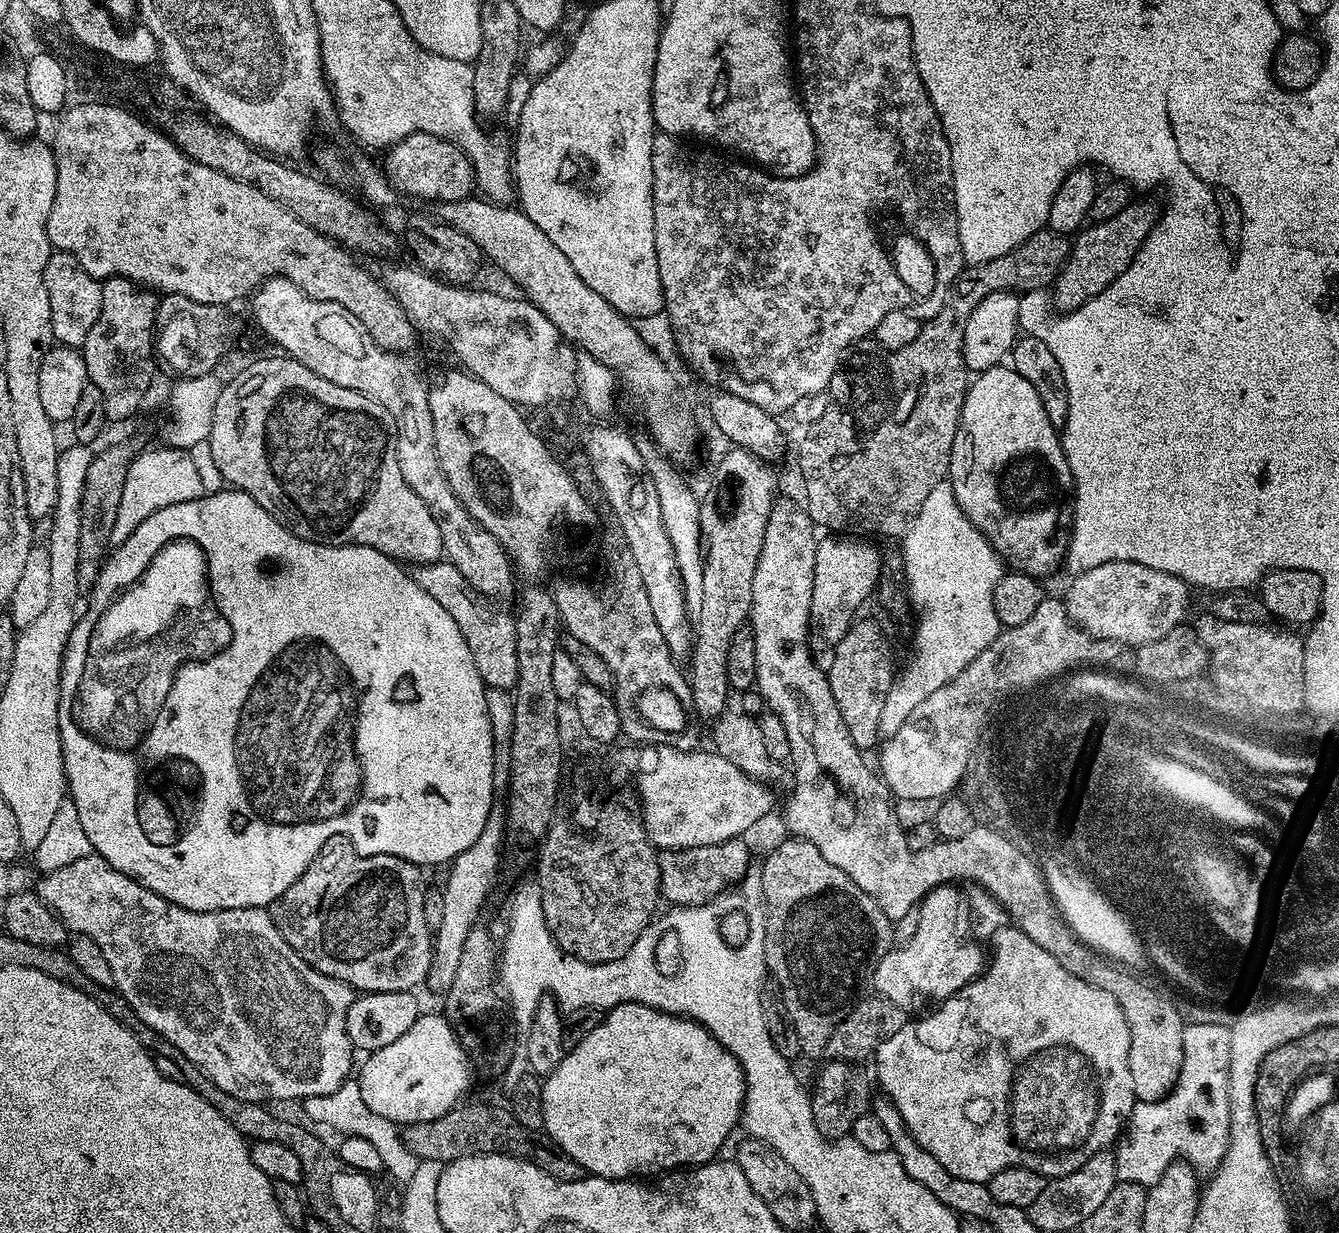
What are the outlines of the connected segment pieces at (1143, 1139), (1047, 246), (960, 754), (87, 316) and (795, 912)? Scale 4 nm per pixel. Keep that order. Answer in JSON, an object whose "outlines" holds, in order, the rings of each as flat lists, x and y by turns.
{"outlines":[[[1189,1023,1184,1029,1182,1046,1184,1057,1176,1085,1160,1100,1141,1100,1132,1108,1130,1129,1127,1136,1132,1139,1130,1150,1125,1152,1125,1160,1118,1164,1121,1181,1151,1186,1162,1178,1166,1169,1181,1158,1186,1158,1192,1166,1209,1164,1215,1166,1228,1149,1230,1138,1230,1034,1227,1024,1196,1025]],[[1051,230,1035,232,1033,236,1026,238,1026,242,1022,242,1014,250,1010,250,1008,254,1002,254,1002,258,994,258,990,262,965,267,957,276,956,281,947,289,948,297,945,298,944,305,937,310,936,317,933,320,925,319,923,321,918,338,914,338,914,342,910,342,910,346,902,346,902,350,894,350,893,352,886,352,879,346,871,346,872,348,864,348,861,352,852,350,847,353,846,359,840,367,834,370,828,383,826,414,822,414,822,418,818,418,818,422,810,425,807,429,808,437,800,444,800,476,804,479,804,496,808,499,806,511,812,519,813,525,819,526,821,529,823,529,822,527,833,528,830,530,836,534,843,533,846,530,843,528,861,528,862,531,860,532,864,534,877,532,880,536,903,537,908,527,914,522,914,518,918,518,918,510,922,510,922,502,926,502,930,490,934,490,934,486,947,483,948,480,948,467,952,457,956,428,960,424,960,411,964,405,964,396,968,392,970,383,970,373,964,364,964,355,962,354,962,338,970,314,974,314,978,302,982,302,982,298,986,298,990,294,998,294,999,292,1023,294,1028,291,1047,289,1055,281,1060,267,1067,262,1069,247,1070,240,1067,235]],[[1046,596,1026,622,1003,629,994,643,971,660,947,687,934,690,926,702,914,706,906,722,884,745,879,745,878,772,889,793,901,800,944,798,955,793,956,783,965,779,973,763,972,755,980,744,988,715,1007,696,1027,688,1039,689,1073,670,1108,666,1104,664,1118,659,1120,652,1120,644,1095,639,1074,625,1059,597]],[[53,251,52,257,46,262,44,281,46,294,50,294,53,341,65,348,79,349,86,342,86,334,90,334,90,326,98,322,98,314,102,310,101,281,86,274,78,258,58,251]],[[787,838,768,857,764,860,764,865,760,868,760,884,758,883,758,892,764,896,764,904,762,903,762,911,764,914,764,967,770,973,771,979,780,987,782,998,786,1002,786,1010,788,1017,792,1023,792,1028,798,1030,798,1046,801,1053,806,1057,824,1056,826,1050,826,1042,830,1042,830,1038,834,1034,834,1030,843,1020,848,1019,852,1008,861,999,860,983,869,979,875,965,879,960,887,954,888,950,894,944,894,924,886,918,886,914,882,914,882,910,878,906,878,902,874,902,874,898,870,898,870,894,866,894,866,890,862,890,853,880,846,874,842,874,842,870,838,870,838,866,826,862,826,858,822,858,822,850,818,850,818,846,814,846,808,840,799,838]]]}

